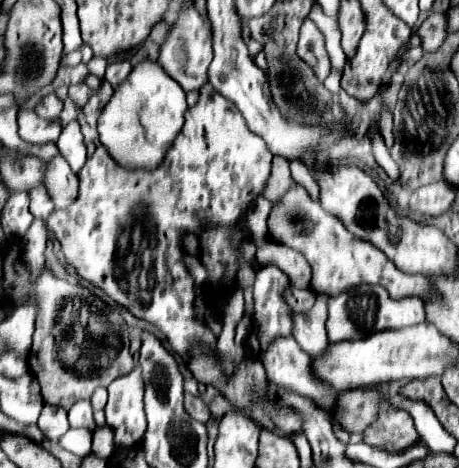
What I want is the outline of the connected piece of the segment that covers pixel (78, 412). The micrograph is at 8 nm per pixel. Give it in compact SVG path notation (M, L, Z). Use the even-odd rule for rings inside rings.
M89 400L75 402L69 410L69 424L71 428L85 428L85 430L95 430L95 420L93 420L93 410Z

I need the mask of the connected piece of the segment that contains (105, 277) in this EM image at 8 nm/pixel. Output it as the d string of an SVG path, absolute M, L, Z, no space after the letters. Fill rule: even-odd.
M205 84L197 104L185 112L181 134L177 134L165 160L155 170L147 172L145 168L123 168L111 158L105 146L97 146L95 154L79 172L81 186L75 204L65 210L55 210L47 218L47 228L57 236L67 262L77 270L79 276L99 286L113 302L129 308L135 316L157 326L165 334L173 352L177 352L183 360L189 344L201 340L213 348L215 356L221 358L223 368L231 374L235 366L227 362L215 348L215 338L211 332L195 320L195 280L181 262L179 246L185 232L199 234L205 224L229 226L241 220L249 204L265 190L271 172L271 160L273 154L267 142L249 130L239 108L219 94L211 84Z

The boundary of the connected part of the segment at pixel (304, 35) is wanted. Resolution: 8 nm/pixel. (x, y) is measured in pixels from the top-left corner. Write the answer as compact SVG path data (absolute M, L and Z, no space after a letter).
M305 18L303 24L301 24L297 54L309 66L313 66L317 78L321 78L321 80L327 78L327 74L331 70L331 62L329 62L329 56L325 52L325 36L321 34L321 30L309 18Z

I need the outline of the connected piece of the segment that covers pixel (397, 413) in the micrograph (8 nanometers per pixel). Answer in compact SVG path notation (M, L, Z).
M387 402L381 406L377 420L365 430L365 442L383 446L385 450L403 450L417 440L419 434L413 418L403 410L391 410Z

